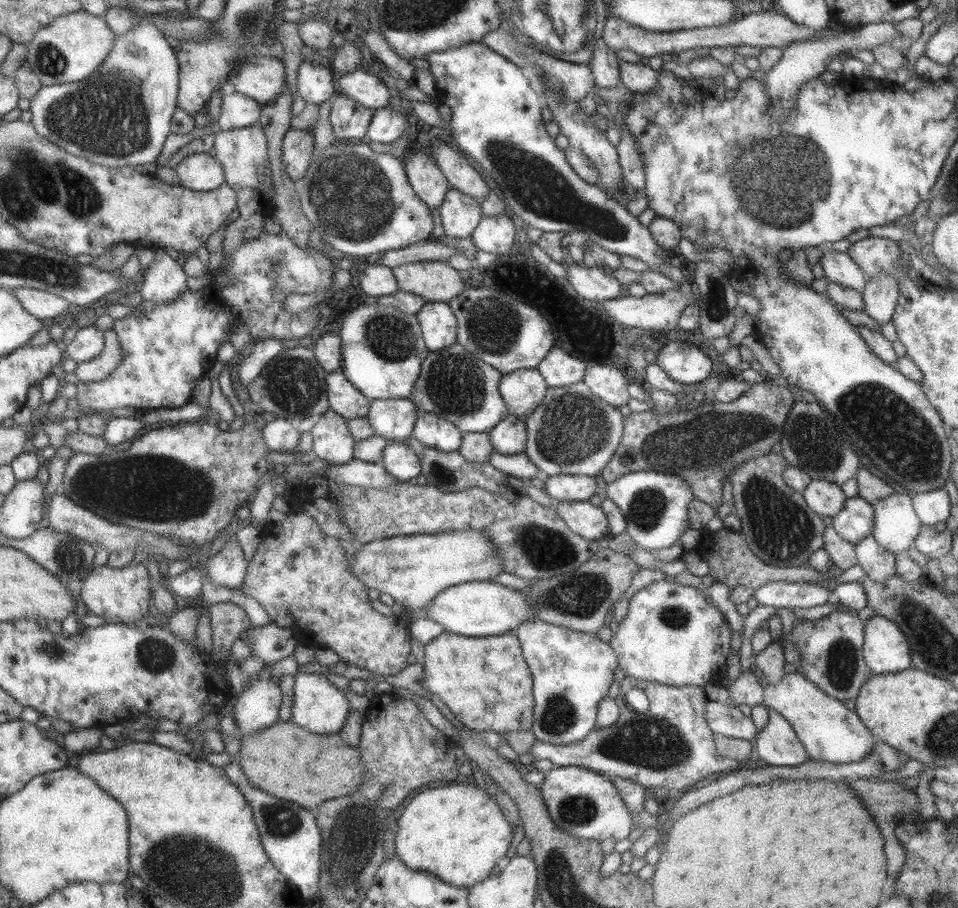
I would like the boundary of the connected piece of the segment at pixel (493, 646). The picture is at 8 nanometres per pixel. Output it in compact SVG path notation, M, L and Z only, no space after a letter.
M514 630L505 635L465 637L443 631L425 644L423 681L467 729L506 733L530 730L533 722L532 677Z

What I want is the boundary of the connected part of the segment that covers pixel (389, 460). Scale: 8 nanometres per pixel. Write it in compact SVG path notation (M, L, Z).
M390 441L381 452L384 469L397 481L411 482L421 473L421 464L408 444Z

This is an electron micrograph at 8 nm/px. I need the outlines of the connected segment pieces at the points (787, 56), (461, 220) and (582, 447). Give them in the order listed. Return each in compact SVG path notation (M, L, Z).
M871 23L853 30L833 31L828 28L828 34L824 38L818 38L812 42L797 42L785 46L780 59L764 73L764 84L766 97L769 99L770 121L782 124L788 118L790 110L793 110L796 105L796 98L799 94L799 89L805 81L815 77L825 71L828 61L833 58L841 57L844 48L861 48L863 50L872 50L874 46L890 41L893 37L901 35L893 27L895 23Z
M450 188L438 209L443 233L450 238L471 235L482 218L480 202Z
M581 381L563 388L547 387L543 400L527 417L523 418L527 438L524 454L537 465L541 475L585 475L595 476L613 457L622 435L624 416L618 408L609 406L595 396L587 385Z

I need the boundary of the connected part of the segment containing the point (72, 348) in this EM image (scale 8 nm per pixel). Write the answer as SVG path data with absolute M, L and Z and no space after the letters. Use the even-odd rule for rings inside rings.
M94 324L78 328L71 342L62 347L67 356L77 363L91 360L104 347L103 331Z

